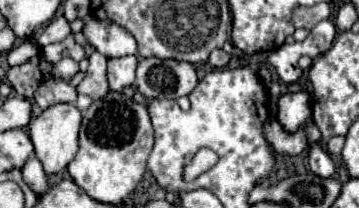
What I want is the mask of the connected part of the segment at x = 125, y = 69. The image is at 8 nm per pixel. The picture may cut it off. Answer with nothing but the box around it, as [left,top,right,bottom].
[107,55,139,91]

